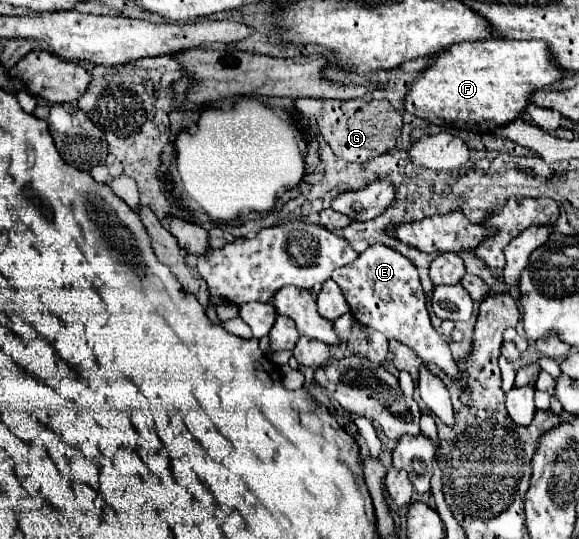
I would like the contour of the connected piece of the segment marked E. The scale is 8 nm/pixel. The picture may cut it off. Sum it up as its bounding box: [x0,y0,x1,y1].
[331,244,459,376]

